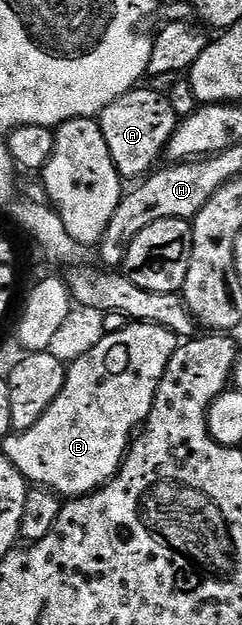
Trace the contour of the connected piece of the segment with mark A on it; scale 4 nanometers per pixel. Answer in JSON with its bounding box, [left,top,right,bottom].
[99,89,179,180]

